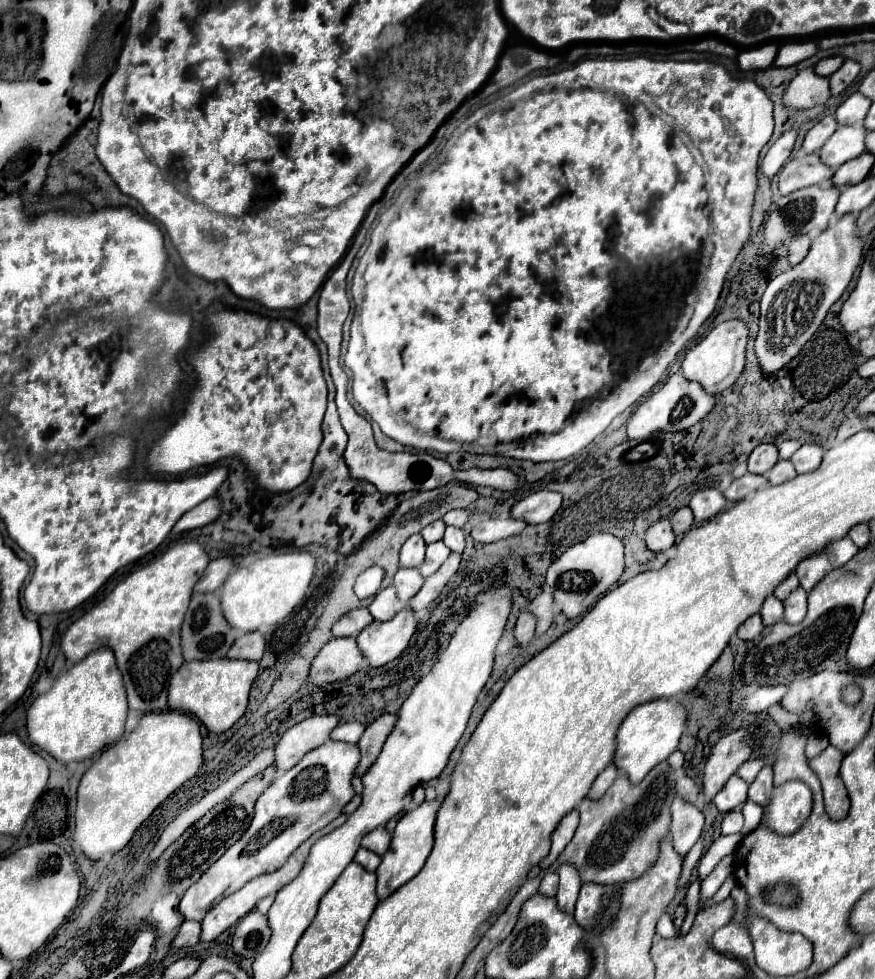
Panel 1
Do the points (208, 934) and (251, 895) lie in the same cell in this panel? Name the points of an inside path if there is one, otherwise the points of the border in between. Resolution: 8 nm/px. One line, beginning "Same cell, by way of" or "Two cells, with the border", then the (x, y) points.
Same cell, by way of (223, 917)

